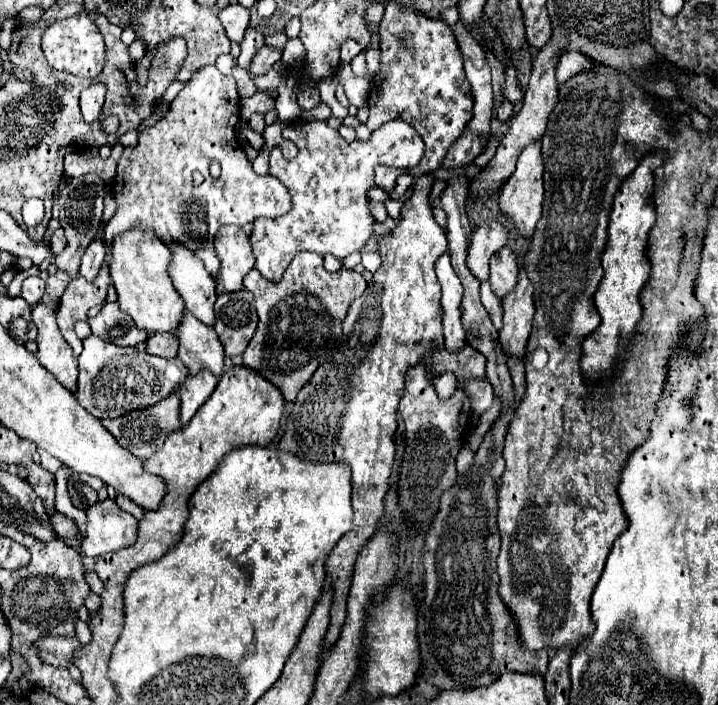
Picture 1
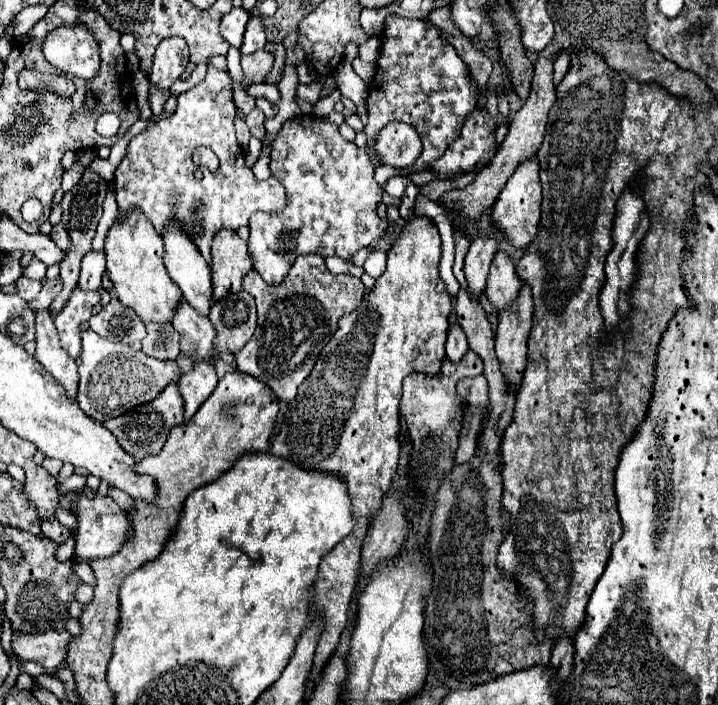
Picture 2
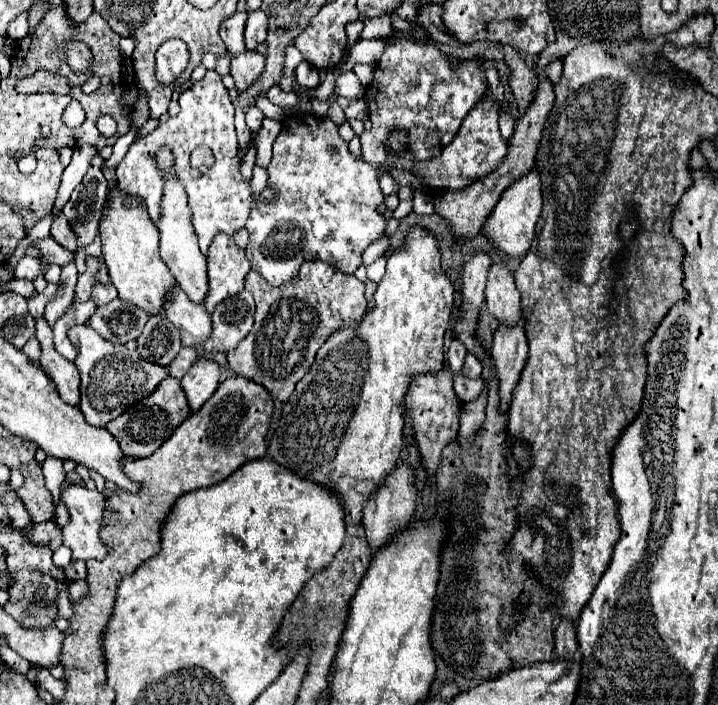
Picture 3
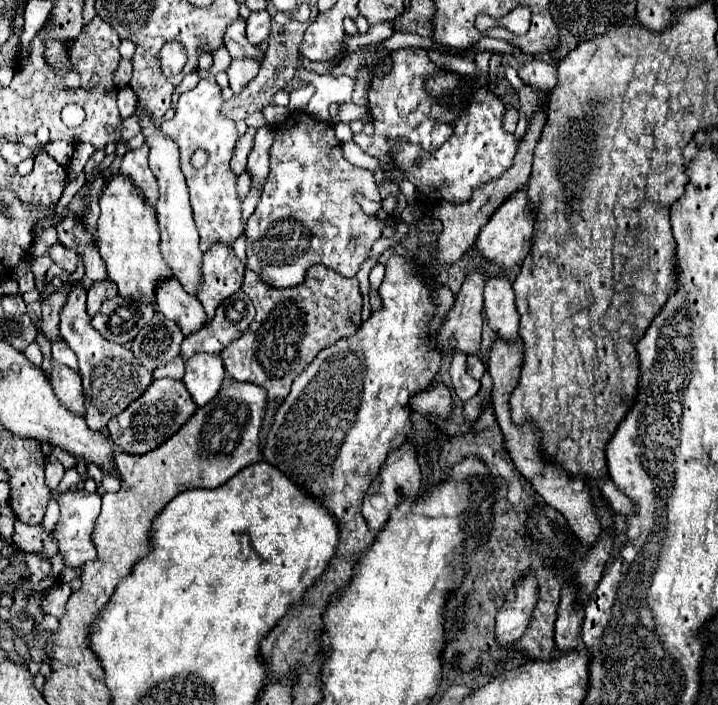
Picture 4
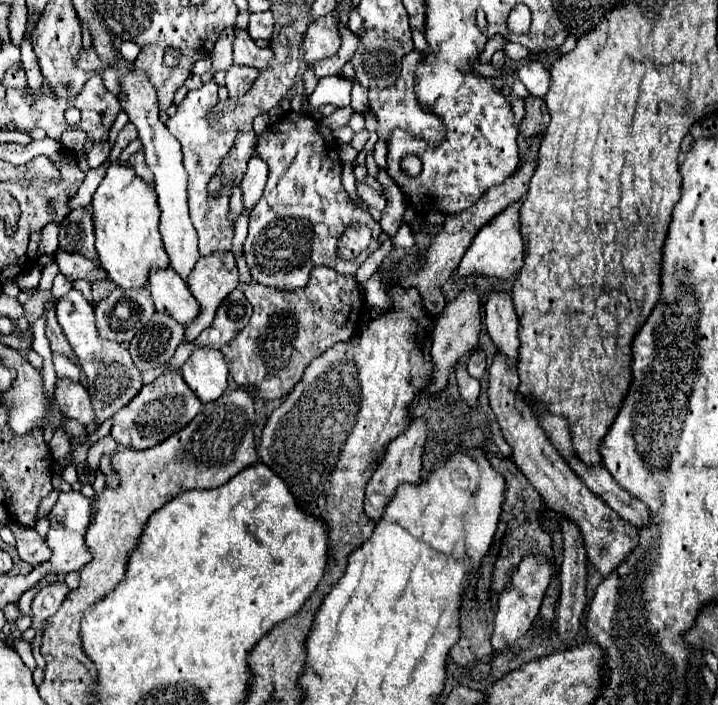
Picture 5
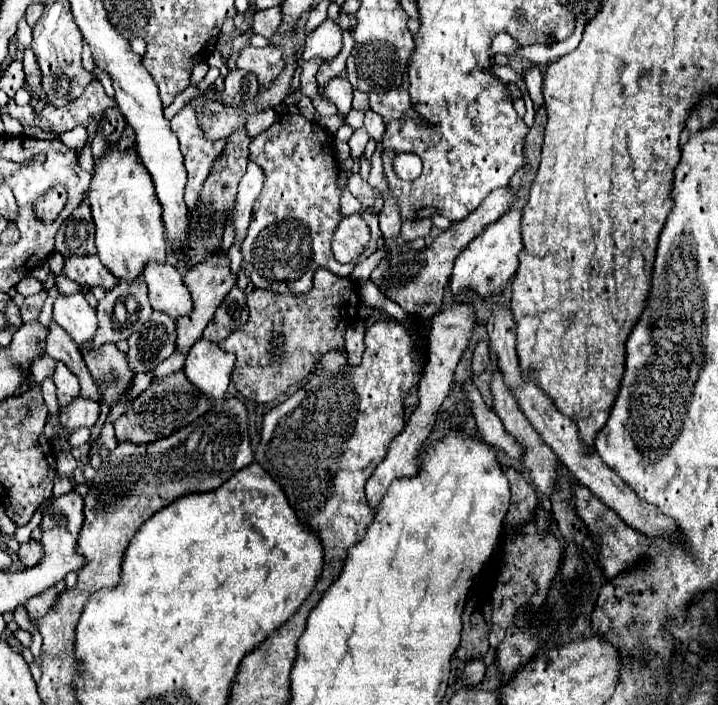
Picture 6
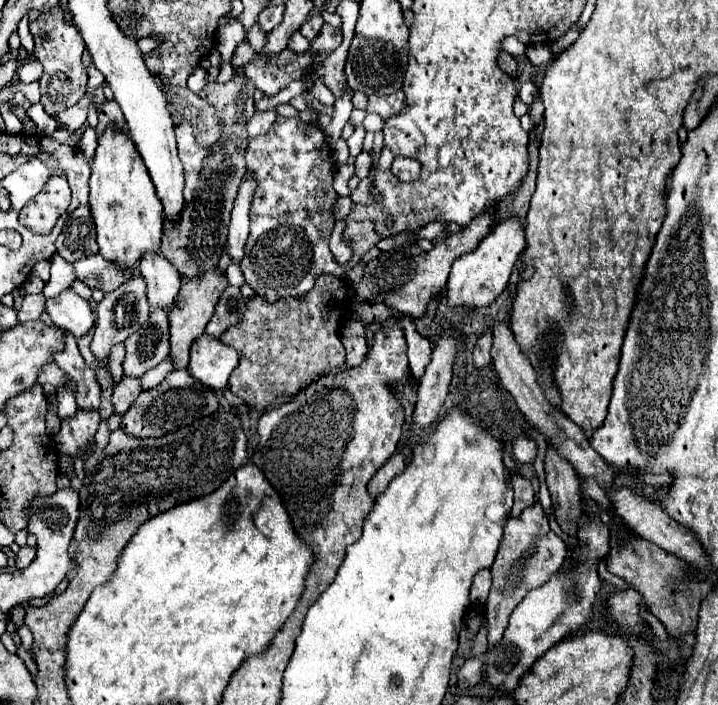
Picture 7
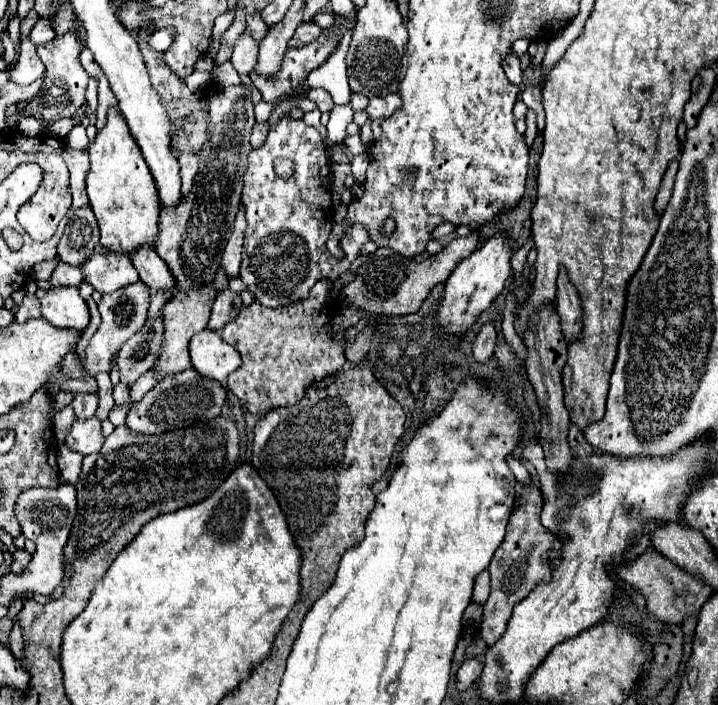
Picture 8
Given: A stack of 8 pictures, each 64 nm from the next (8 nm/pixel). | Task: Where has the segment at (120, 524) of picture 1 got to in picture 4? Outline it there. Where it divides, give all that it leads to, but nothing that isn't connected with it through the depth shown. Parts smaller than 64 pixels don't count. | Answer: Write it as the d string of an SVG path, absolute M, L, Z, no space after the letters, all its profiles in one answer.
M66 490L58 498L60 502L60 520L56 524L54 536L58 538L60 552L66 558L66 566L82 566L88 560L96 560L98 552L92 544L92 530L96 524L96 518L100 516L100 502L102 496L98 492L86 492L86 490Z

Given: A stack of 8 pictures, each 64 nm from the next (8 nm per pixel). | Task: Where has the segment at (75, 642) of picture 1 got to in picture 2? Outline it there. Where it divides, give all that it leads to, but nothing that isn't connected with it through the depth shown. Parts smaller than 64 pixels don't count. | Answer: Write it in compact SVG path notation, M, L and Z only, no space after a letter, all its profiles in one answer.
M44 632L36 636L20 636L20 640L12 640L12 648L22 660L38 662L44 668L58 668L66 664L70 640L70 632Z

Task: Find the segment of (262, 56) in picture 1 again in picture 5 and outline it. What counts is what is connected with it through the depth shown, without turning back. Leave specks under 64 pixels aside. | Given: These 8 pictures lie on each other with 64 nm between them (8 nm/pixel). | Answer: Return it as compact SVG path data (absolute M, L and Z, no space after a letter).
M232 64L226 72L226 88L230 92L230 98L242 96L252 86L252 80L256 80L256 76L258 76L256 68Z

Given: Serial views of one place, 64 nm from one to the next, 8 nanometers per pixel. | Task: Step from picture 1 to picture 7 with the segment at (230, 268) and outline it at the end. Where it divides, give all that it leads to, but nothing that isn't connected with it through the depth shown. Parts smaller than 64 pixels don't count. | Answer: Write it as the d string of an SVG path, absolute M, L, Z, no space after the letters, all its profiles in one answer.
M214 266L212 272L200 272L200 276L196 276L196 278L186 278L186 282L180 290L182 304L180 304L180 308L176 308L176 312L172 312L168 316L170 318L170 348L172 348L170 356L174 358L176 368L186 368L188 366L188 350L190 350L192 342L198 336L204 334L204 328L214 314L214 308L216 308L222 292L228 286L230 286L230 282L218 266Z

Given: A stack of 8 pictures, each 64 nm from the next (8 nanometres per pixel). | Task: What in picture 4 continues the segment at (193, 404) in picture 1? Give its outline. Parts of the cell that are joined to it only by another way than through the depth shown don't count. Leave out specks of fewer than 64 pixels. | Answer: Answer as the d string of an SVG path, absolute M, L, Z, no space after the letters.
M194 354L186 362L184 386L196 406L208 404L220 390L224 378L224 364L218 354Z

